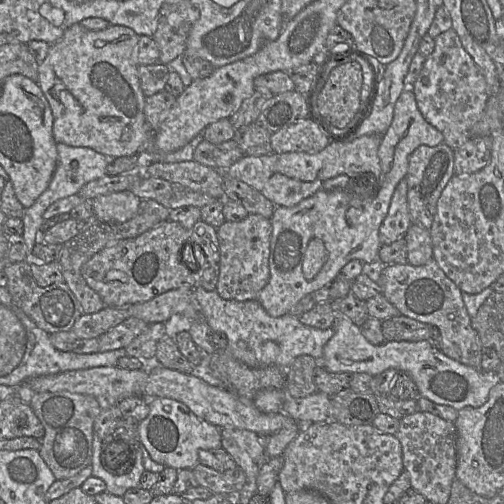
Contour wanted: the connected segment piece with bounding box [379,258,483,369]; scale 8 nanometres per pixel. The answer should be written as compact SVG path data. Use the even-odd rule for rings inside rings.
M434 258L420 266L386 264L379 285L388 301L409 318L430 324L440 332L440 351L451 359L476 369L482 369L479 336L471 325L462 291L449 279Z

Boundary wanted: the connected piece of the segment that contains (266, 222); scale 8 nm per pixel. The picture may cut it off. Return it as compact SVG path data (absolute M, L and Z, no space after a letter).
M249 214L238 222L225 221L217 228L220 270L216 291L226 300L257 300L270 277L269 256L272 234L271 219Z

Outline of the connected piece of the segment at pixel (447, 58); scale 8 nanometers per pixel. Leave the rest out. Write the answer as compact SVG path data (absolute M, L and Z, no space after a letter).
M451 28L434 38L433 52L425 58L411 88L424 119L438 129L453 150L469 139L470 128L481 118L488 94L486 81L471 56Z

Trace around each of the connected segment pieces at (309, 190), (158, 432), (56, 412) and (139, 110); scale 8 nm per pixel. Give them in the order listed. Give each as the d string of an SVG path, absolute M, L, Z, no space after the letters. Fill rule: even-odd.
M371 134L355 137L345 142L329 142L320 152L271 153L265 156L244 155L235 162L226 174L242 181L261 192L276 207L294 207L302 200L323 189L325 180L339 175L348 177L363 175L370 177L372 183L378 184L381 174L381 163L378 149L382 135Z
M171 398L149 399L150 411L139 424L139 437L151 459L177 470L193 469L199 464L199 450L222 447L220 429L198 418L185 404Z
M69 391L38 392L29 404L44 428L39 454L56 480L73 477L91 465L94 422L101 412L97 399Z
M76 23L50 45L48 54L38 66L38 80L53 114L53 137L56 143L73 147L88 147L106 157L140 154L152 140L148 125L144 95L138 76L137 44L139 35L131 28L110 25L104 30L92 31Z

